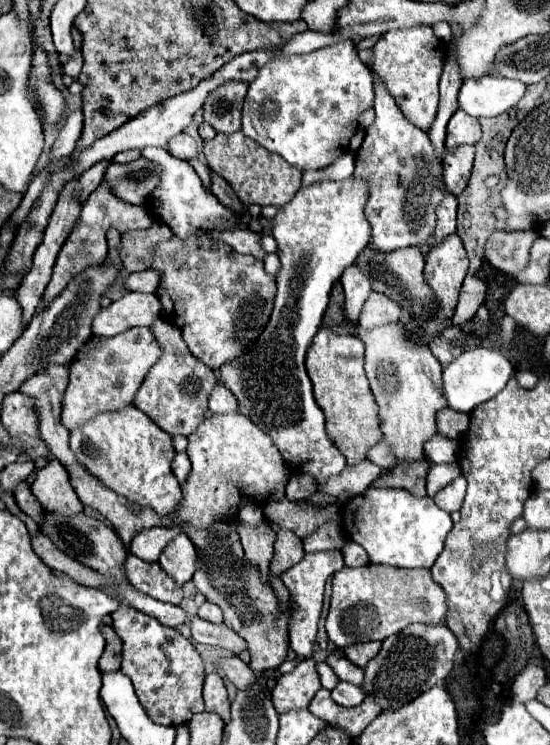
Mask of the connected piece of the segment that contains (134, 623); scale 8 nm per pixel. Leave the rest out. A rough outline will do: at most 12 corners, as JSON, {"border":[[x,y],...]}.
{"border":[[120,601],[122,671],[148,717],[204,711],[204,663],[172,627]]}

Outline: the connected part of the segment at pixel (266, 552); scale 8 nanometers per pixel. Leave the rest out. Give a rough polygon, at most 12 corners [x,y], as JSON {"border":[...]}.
{"border":[[238,523],[244,557],[270,583],[274,529]]}

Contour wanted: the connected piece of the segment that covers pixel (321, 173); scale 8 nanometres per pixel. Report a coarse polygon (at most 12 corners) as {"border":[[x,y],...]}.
{"border":[[354,155],[338,157],[330,167],[306,171],[302,187],[342,181],[354,173]]}

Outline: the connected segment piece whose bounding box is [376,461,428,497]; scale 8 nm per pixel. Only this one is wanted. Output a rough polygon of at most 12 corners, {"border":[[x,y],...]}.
{"border":[[428,461],[402,463],[376,483],[426,495]]}

